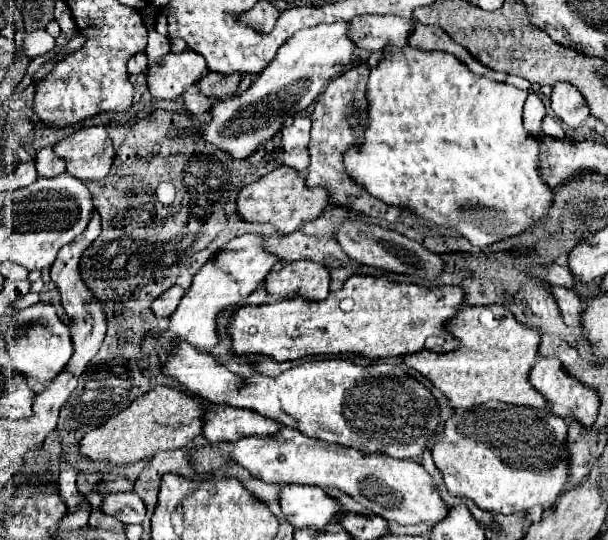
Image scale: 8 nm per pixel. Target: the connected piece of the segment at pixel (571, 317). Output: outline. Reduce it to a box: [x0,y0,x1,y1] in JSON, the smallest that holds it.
[551,286,581,326]

